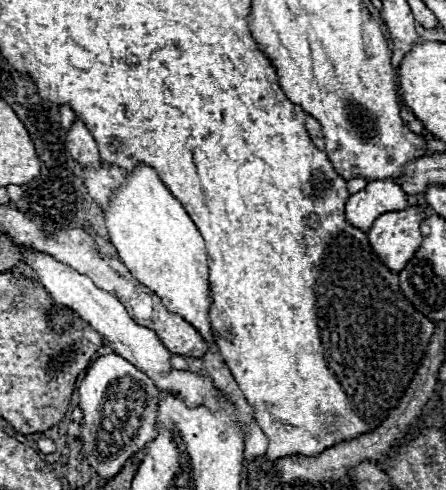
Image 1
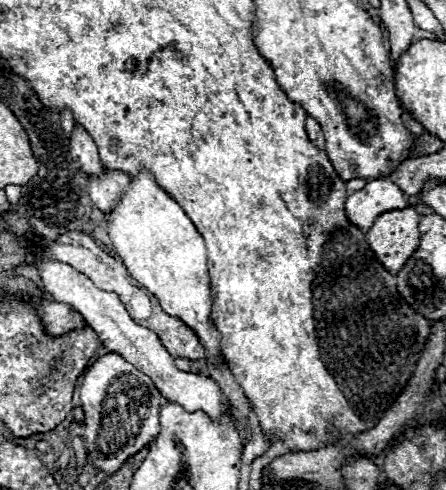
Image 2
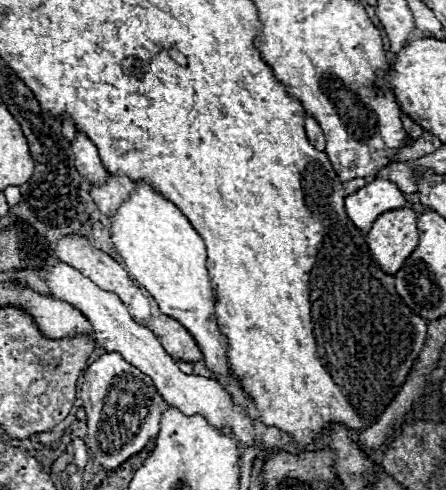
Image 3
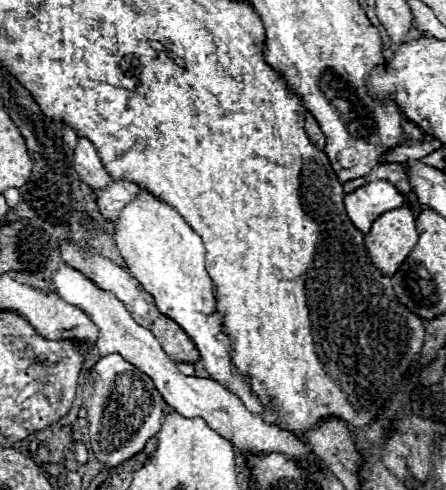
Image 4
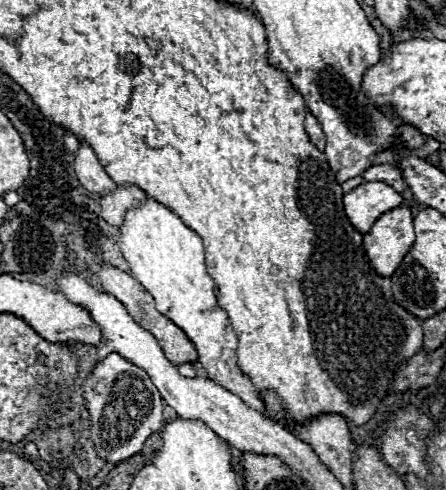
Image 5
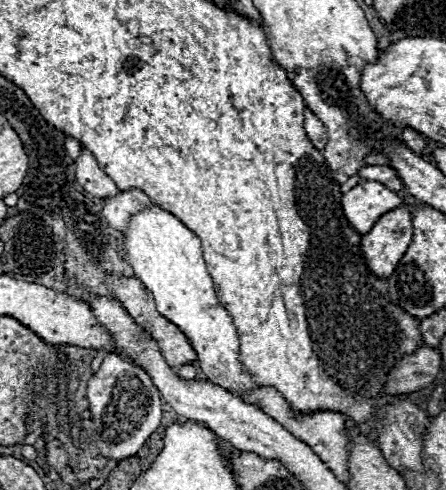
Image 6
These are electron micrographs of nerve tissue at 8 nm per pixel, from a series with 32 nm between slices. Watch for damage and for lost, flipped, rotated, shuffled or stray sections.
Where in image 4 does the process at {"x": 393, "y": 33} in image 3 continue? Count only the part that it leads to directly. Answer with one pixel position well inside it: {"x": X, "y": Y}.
{"x": 392, "y": 8}

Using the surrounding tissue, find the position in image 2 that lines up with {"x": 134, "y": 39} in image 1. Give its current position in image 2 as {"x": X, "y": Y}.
{"x": 134, "y": 39}

